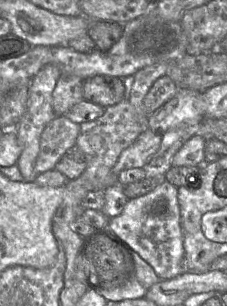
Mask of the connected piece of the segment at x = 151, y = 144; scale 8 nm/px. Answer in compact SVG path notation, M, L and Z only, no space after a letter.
M145 128L136 140L120 154L112 168L115 177L126 169L143 168L149 158L156 153L161 143L162 134Z

